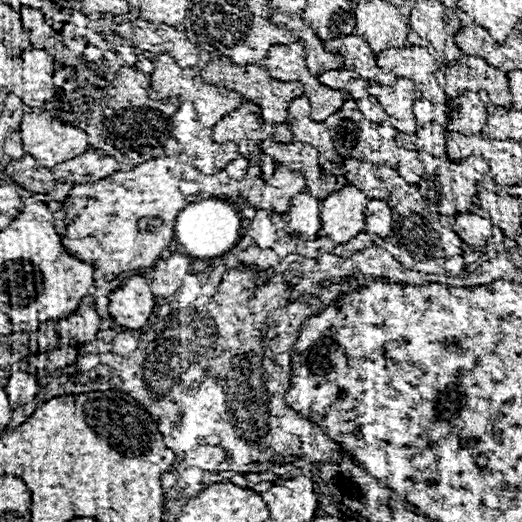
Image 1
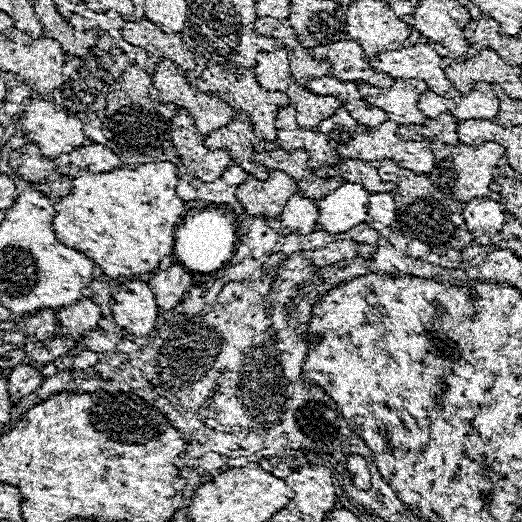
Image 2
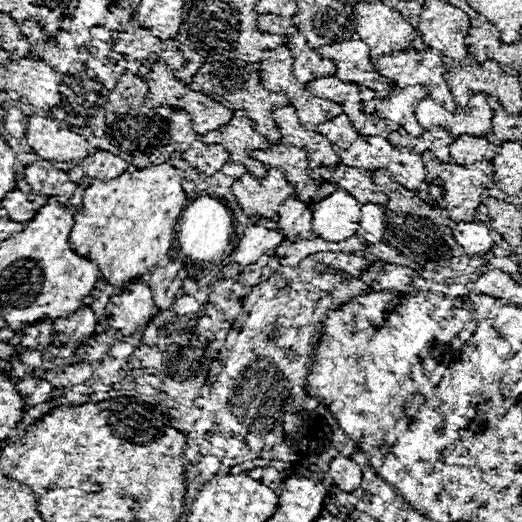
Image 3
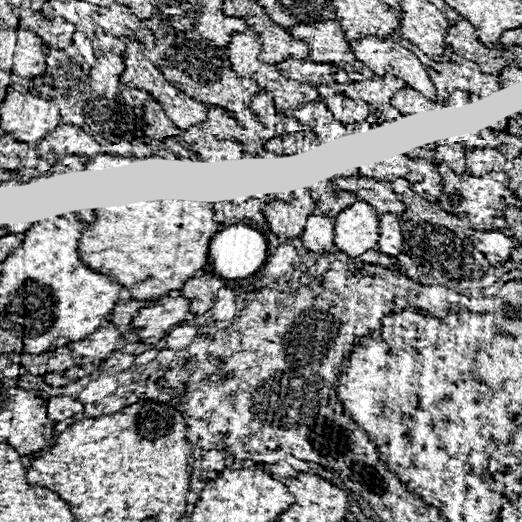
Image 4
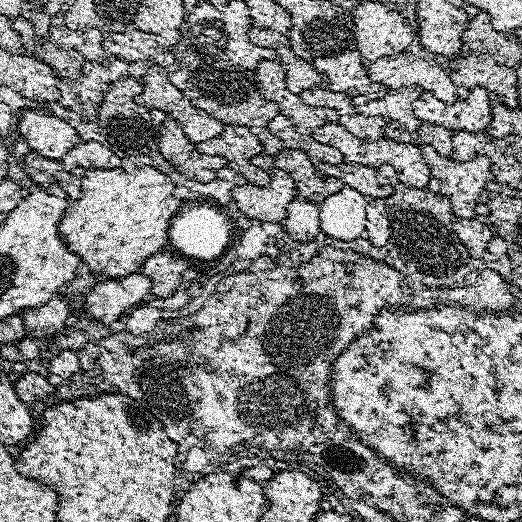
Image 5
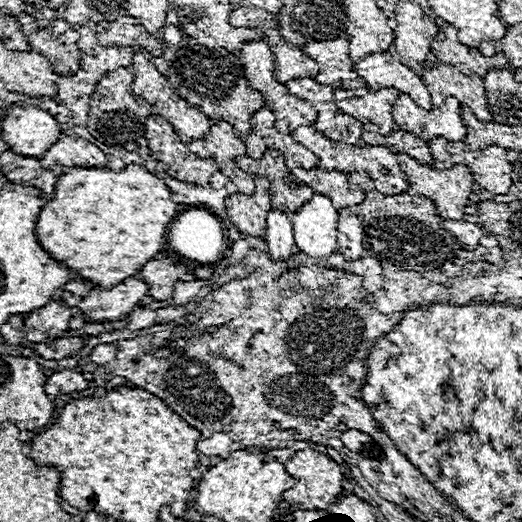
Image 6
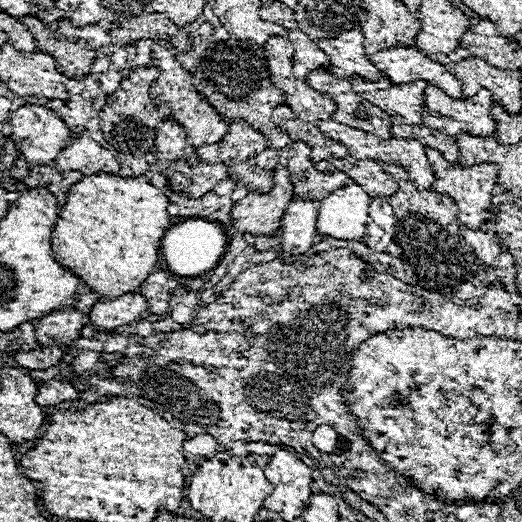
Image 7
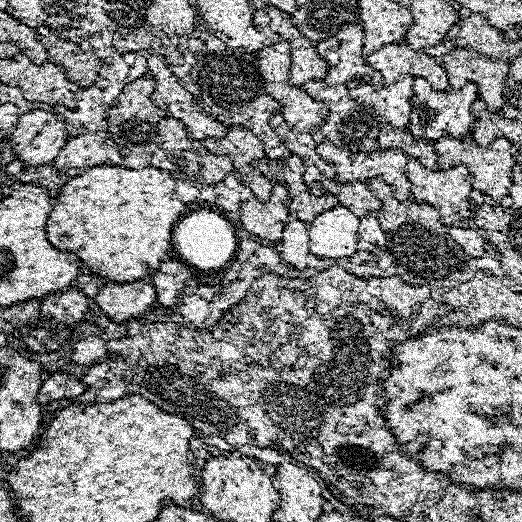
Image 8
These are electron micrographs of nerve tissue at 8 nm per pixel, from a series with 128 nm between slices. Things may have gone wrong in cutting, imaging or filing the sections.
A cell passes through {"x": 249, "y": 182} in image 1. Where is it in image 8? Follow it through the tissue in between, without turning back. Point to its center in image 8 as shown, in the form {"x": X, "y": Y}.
{"x": 268, "y": 221}

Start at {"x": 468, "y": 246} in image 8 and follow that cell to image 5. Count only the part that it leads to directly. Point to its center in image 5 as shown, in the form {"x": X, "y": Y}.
{"x": 475, "y": 235}

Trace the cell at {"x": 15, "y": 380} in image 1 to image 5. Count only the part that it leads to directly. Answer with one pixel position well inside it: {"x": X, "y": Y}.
{"x": 34, "y": 387}

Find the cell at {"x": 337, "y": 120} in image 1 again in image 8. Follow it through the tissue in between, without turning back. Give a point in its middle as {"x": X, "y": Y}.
{"x": 390, "y": 165}

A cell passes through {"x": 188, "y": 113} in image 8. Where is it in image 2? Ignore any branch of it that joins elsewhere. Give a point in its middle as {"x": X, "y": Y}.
{"x": 169, "y": 86}

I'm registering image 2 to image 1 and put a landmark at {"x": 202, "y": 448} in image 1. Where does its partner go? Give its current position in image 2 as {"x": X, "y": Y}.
{"x": 217, "y": 437}

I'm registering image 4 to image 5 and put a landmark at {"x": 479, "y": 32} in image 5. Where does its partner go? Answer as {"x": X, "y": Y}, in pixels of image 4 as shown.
{"x": 460, "y": 38}

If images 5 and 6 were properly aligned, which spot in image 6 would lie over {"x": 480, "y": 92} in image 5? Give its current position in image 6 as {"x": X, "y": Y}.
{"x": 452, "y": 102}

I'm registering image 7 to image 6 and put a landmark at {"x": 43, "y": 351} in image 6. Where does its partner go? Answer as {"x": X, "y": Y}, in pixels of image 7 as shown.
{"x": 27, "y": 361}

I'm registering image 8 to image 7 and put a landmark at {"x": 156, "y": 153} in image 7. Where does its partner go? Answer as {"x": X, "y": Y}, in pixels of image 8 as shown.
{"x": 162, "y": 144}

